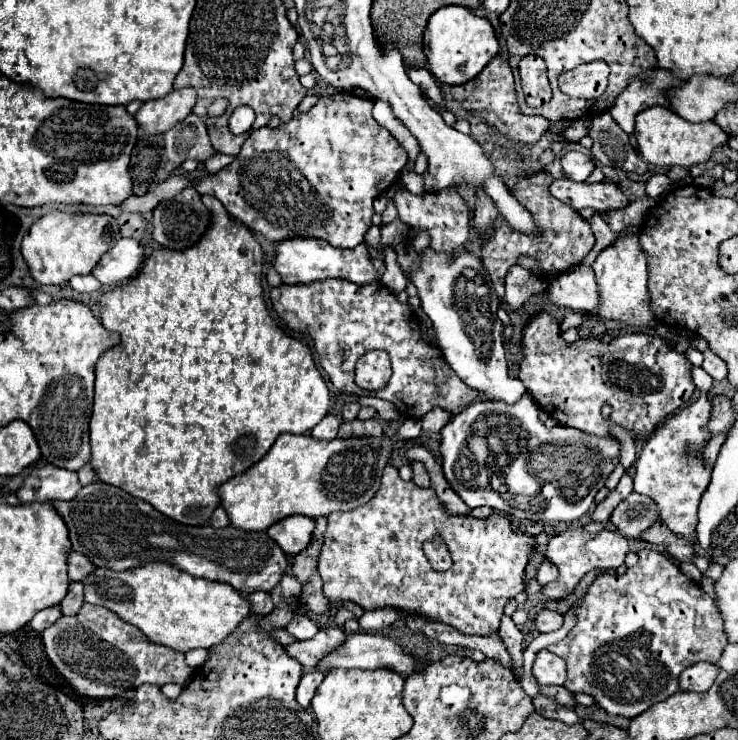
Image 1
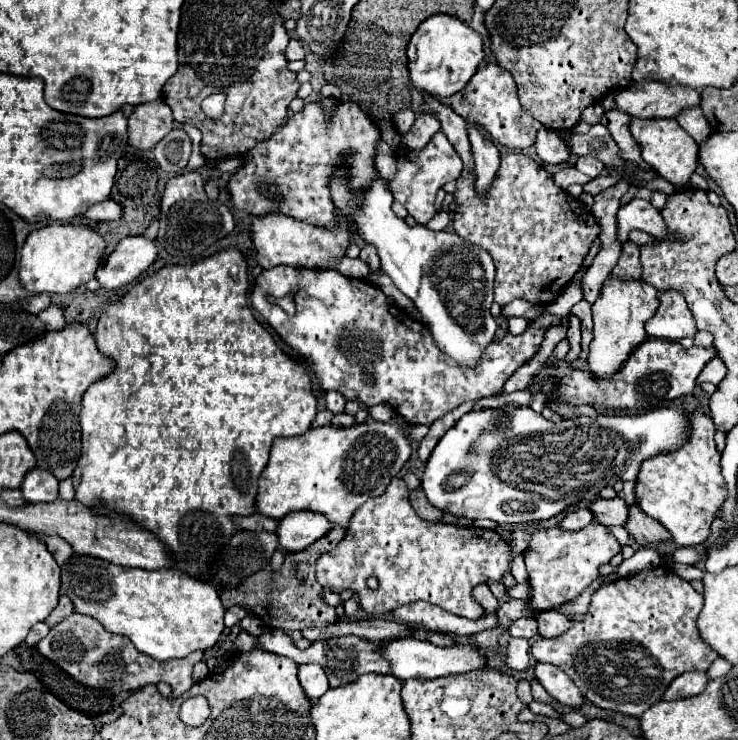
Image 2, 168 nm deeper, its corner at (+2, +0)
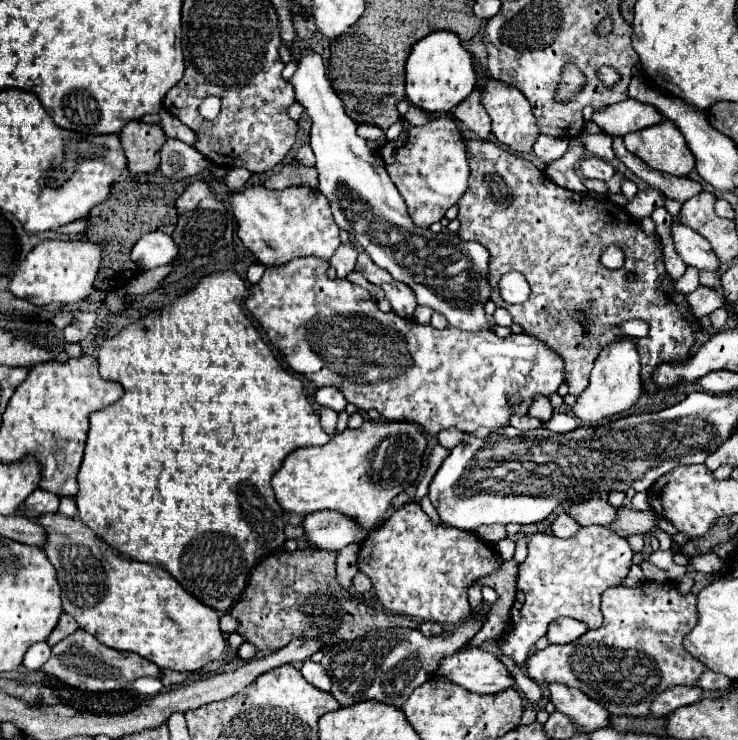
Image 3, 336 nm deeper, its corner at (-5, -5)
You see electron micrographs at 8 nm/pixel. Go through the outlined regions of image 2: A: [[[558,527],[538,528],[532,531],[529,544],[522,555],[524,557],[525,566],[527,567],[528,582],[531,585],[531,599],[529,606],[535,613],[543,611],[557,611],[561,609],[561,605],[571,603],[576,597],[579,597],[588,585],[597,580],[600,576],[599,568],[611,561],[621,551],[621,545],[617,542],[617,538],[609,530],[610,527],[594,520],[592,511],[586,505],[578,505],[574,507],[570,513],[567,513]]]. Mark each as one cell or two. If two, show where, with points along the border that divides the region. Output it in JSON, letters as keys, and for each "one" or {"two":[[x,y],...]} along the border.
{"A":{"two":[[594,520],[579,530],[564,530],[558,527]]}}

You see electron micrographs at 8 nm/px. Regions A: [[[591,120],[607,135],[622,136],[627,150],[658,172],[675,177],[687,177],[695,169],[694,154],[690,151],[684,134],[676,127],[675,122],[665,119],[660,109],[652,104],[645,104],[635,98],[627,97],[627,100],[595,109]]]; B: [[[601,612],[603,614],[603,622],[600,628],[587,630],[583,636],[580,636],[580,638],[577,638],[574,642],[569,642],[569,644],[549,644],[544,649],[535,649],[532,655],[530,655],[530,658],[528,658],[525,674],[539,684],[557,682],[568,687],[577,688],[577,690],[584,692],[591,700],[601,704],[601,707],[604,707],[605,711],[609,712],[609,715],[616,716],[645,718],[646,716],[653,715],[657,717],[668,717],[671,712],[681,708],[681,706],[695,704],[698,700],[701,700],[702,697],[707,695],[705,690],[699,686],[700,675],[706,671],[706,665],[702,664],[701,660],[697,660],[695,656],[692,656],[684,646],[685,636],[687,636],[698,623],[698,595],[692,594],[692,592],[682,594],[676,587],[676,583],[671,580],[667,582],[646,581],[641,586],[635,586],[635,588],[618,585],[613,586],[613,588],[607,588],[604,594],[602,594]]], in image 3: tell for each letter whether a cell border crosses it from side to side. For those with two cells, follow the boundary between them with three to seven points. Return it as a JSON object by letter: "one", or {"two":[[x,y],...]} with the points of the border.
{"A":{"two":[[665,119],[654,125],[648,125],[622,136]]},"B":{"two":[[698,685],[675,685],[663,691],[651,702],[651,714]]}}

